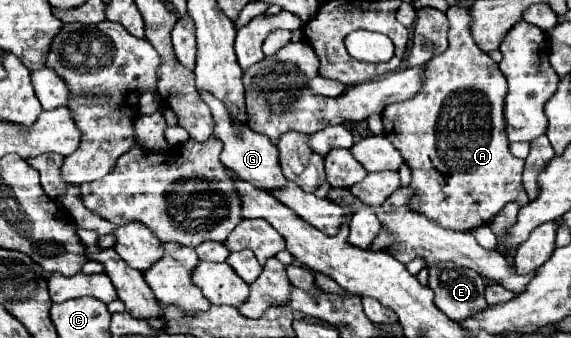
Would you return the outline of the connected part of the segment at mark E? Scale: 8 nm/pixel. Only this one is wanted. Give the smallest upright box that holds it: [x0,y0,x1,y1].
[429,262,487,322]

